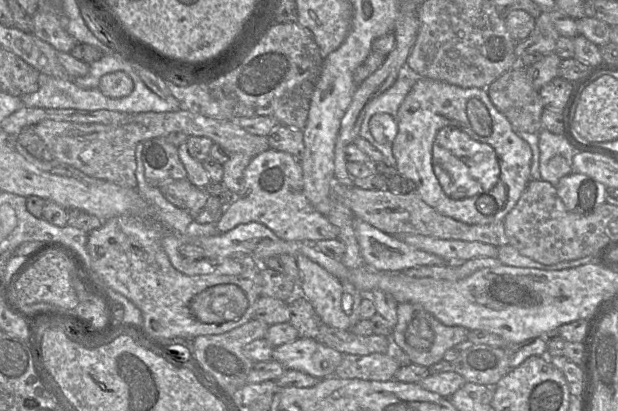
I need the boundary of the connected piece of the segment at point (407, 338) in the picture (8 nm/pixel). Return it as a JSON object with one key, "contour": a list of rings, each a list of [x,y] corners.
{"contour":[[[412,303],[397,304],[397,324],[391,332],[391,349],[399,347],[411,362],[429,367],[443,359],[444,353],[456,344],[466,341],[470,330],[461,326],[446,326],[421,306]]]}

